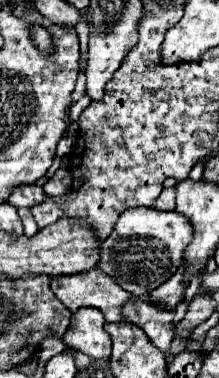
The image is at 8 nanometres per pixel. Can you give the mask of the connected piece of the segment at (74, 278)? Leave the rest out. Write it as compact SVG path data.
M98 266L90 272L52 278L50 288L70 312L76 312L82 306L98 308L102 310L106 322L120 322L122 304L132 298L130 292L122 290Z

